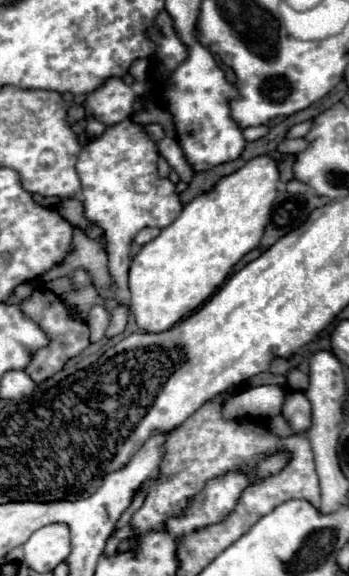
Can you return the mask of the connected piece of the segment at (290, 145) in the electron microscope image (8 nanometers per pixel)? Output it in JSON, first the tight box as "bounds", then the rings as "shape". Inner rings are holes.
{"bounds":[278,138,308,154],"shape":[[[286,138],[278,144],[278,152],[282,154],[298,154],[308,148],[308,140],[304,138]]]}

